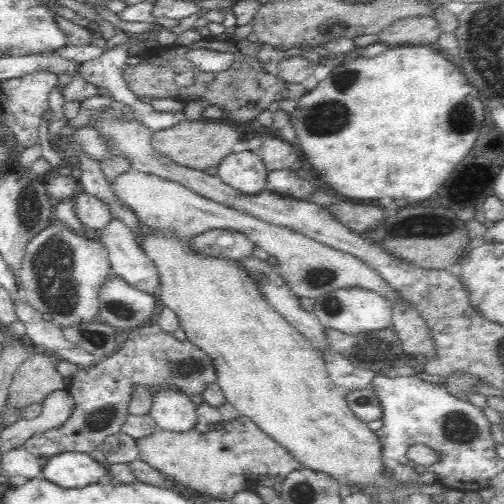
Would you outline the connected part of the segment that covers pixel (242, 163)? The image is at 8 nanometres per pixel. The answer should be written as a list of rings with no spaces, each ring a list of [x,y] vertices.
[[[230,152],[216,166],[216,175],[238,192],[256,195],[266,189],[268,172],[258,152]]]

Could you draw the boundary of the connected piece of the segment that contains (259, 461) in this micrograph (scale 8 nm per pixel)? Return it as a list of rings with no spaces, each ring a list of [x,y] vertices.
[[[248,418],[234,422],[221,422],[220,430],[200,433],[197,430],[176,434],[155,429],[152,435],[136,439],[139,460],[146,462],[162,475],[174,480],[179,486],[186,486],[202,494],[208,494],[221,501],[231,498],[244,488],[255,483],[259,476],[268,474],[281,483],[290,472],[301,465],[289,457],[288,451],[274,443]]]

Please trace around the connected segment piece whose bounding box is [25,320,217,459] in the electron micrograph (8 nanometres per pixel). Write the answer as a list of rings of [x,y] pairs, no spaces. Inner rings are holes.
[[[153,320],[126,332],[126,341],[117,353],[93,367],[78,370],[67,388],[76,403],[70,420],[62,428],[34,434],[25,442],[25,447],[34,456],[44,455],[49,459],[66,451],[86,453],[99,448],[108,436],[121,432],[130,416],[128,408],[134,388],[145,386],[153,396],[164,388],[176,388],[190,398],[204,394],[216,382],[214,361],[206,353],[188,339],[176,339],[172,332],[162,330]]]

